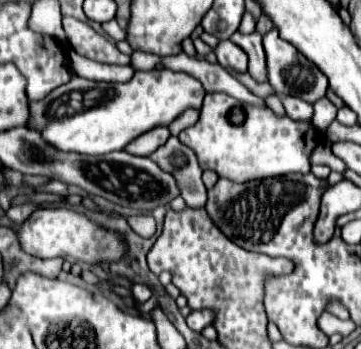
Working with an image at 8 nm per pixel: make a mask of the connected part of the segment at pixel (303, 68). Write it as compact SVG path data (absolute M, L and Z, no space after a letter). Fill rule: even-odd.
M276 27L264 35L264 51L266 51L266 61L268 61L268 83L278 95L294 95L308 103L314 103L316 99L324 97L328 89L326 75L322 75L322 71L314 63L306 61L306 57L298 53L298 49L292 43L284 41L278 35Z

